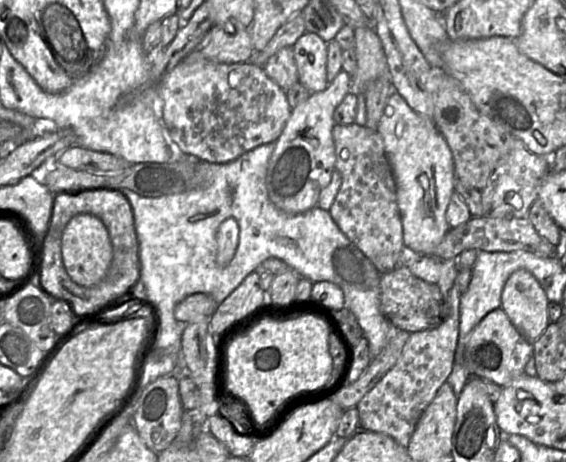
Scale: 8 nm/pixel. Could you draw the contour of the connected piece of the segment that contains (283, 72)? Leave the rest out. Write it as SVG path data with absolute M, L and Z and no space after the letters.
M283 47L263 66L265 73L284 91L298 82L297 67L292 47Z

